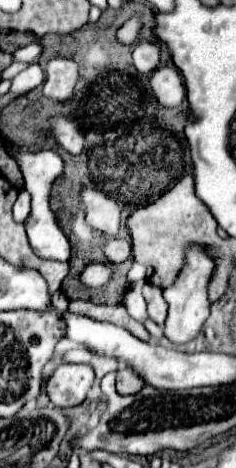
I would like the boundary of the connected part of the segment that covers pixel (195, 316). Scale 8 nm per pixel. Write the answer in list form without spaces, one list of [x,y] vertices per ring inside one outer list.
[[[188,245],[184,253],[184,269],[180,269],[174,285],[164,289],[164,299],[168,303],[168,317],[164,325],[164,335],[172,343],[186,343],[194,339],[204,325],[206,317],[210,315],[210,301],[208,301],[208,281],[216,275],[216,261],[214,257],[202,249],[202,245]]]

